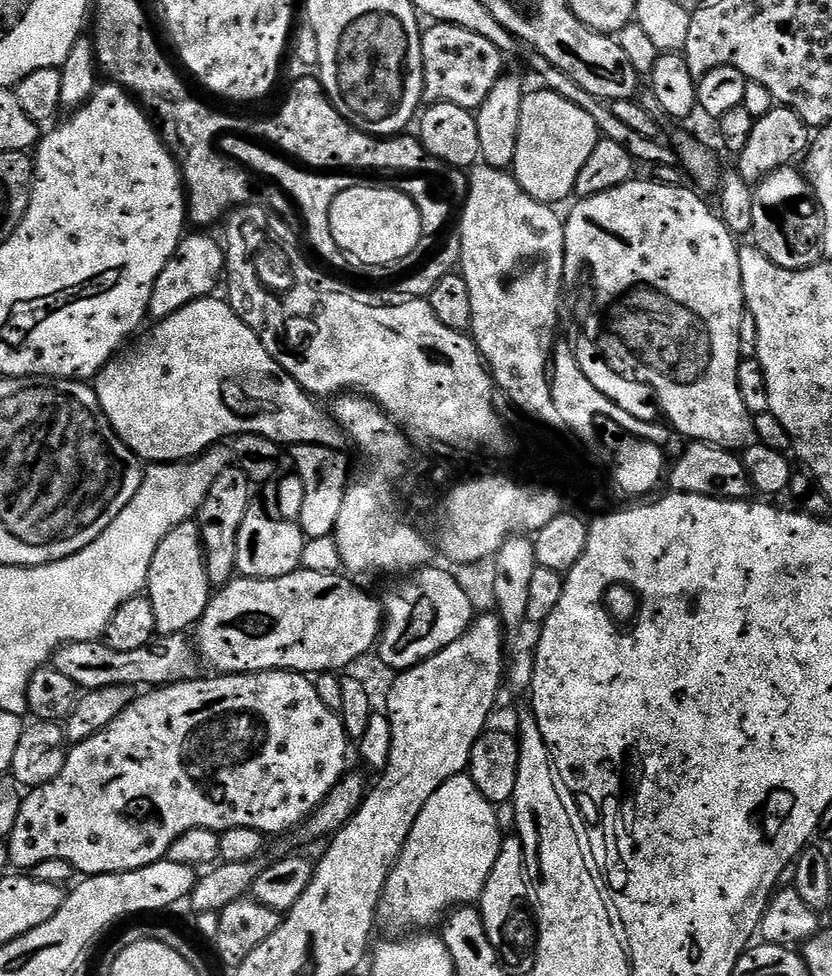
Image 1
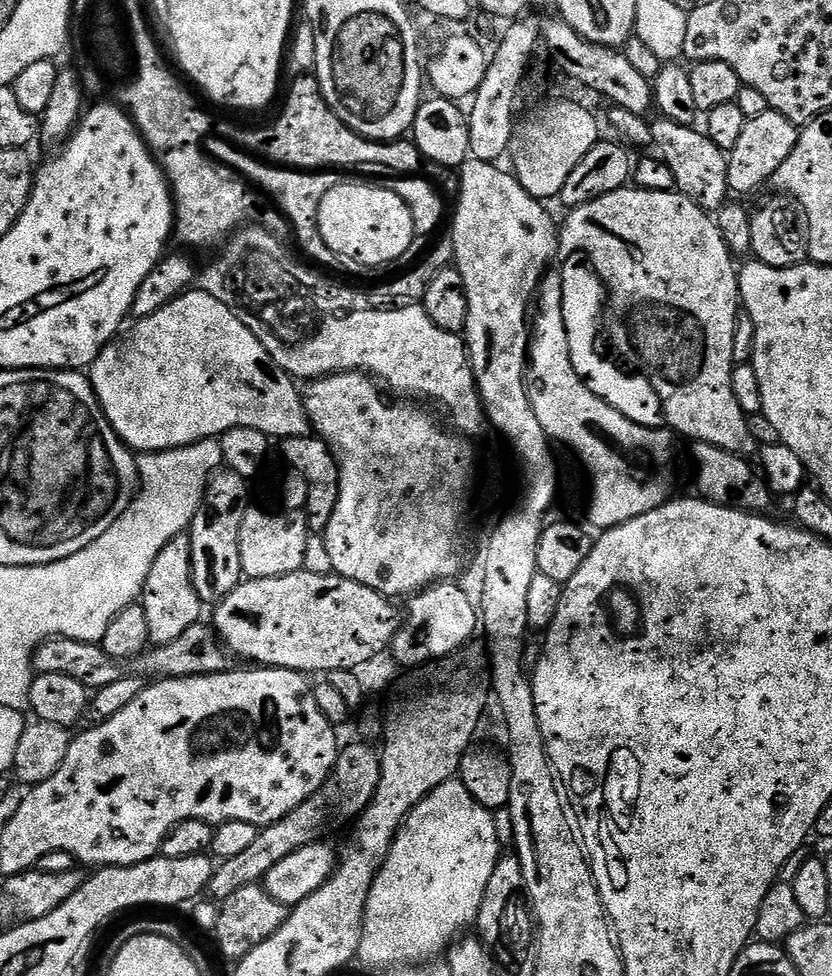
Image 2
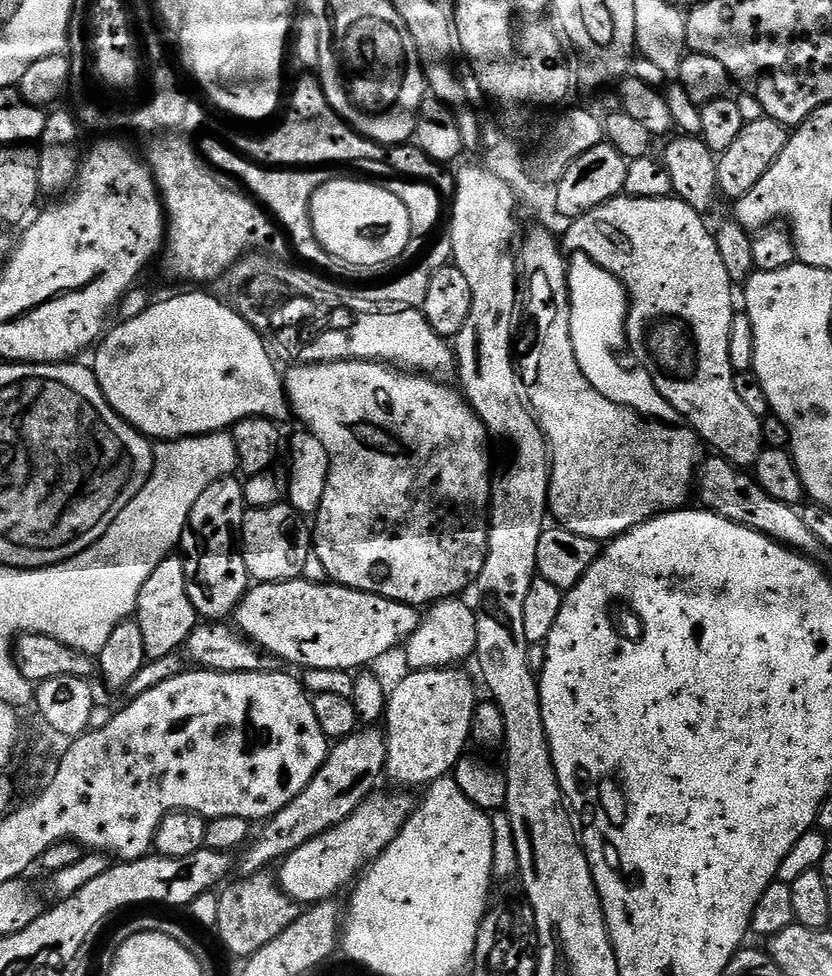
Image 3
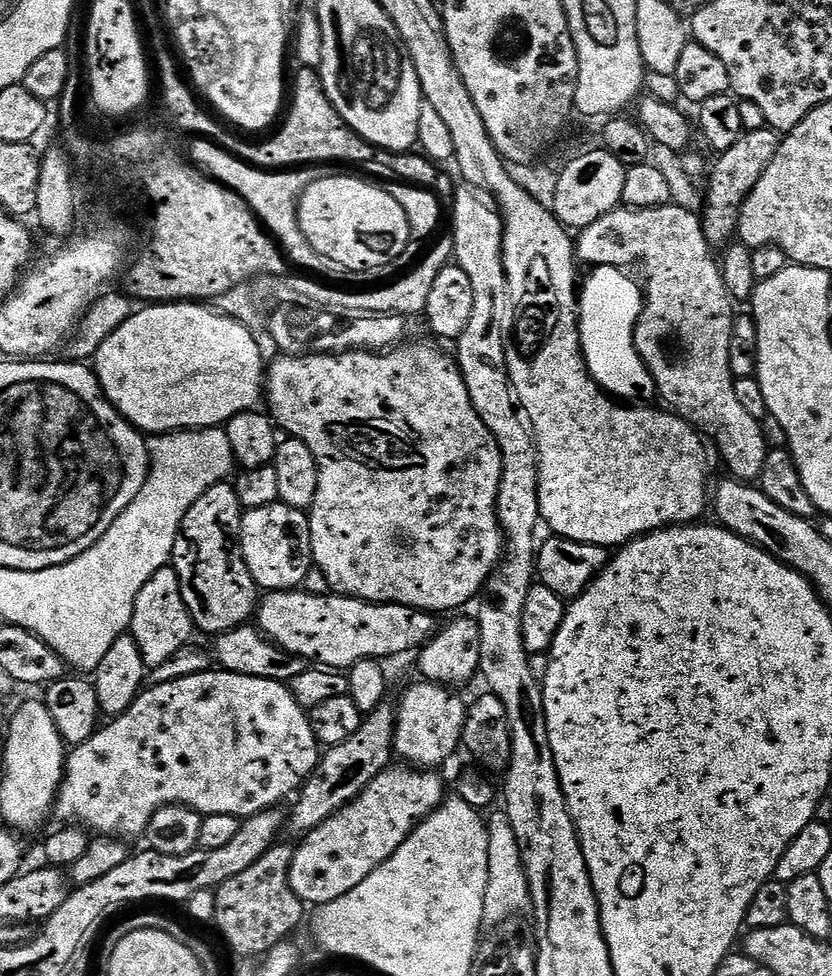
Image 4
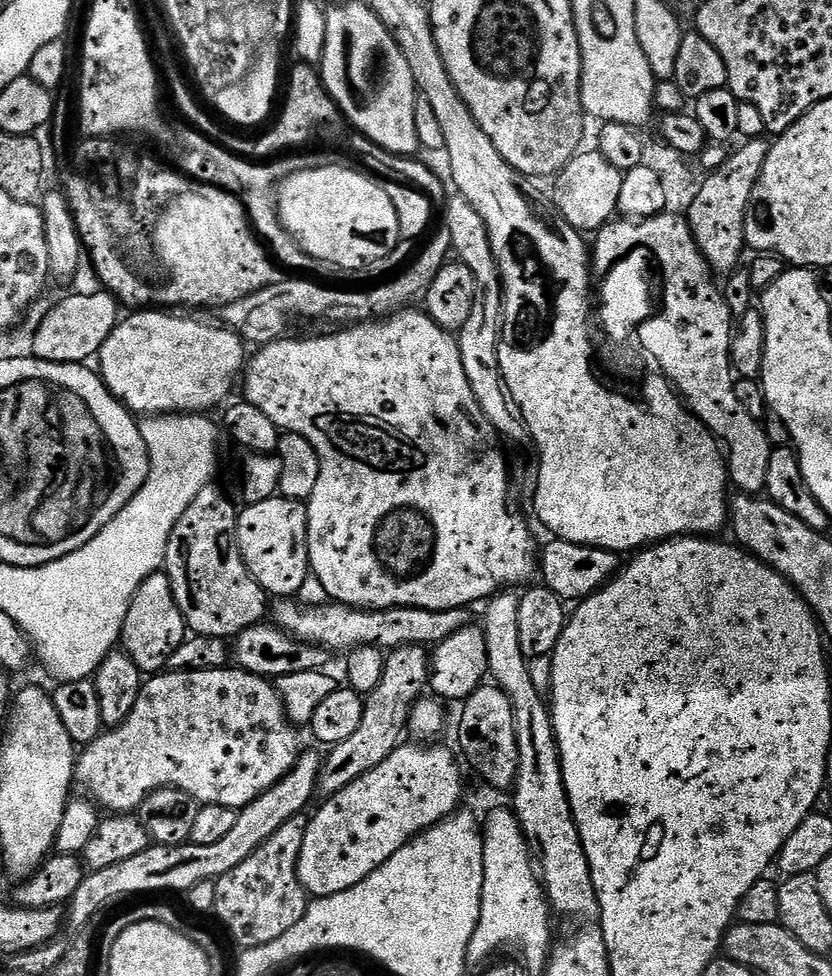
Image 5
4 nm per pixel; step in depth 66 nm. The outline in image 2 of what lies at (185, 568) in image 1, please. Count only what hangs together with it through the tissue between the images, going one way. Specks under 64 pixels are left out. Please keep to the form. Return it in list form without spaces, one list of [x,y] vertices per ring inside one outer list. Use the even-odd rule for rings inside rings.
[[[187,535],[175,536],[158,554],[158,558],[154,558],[154,566],[150,566],[150,574],[144,583],[142,603],[153,645],[174,642],[174,638],[182,638],[183,632],[190,630],[190,626],[201,623],[202,605],[192,581],[190,542]]]

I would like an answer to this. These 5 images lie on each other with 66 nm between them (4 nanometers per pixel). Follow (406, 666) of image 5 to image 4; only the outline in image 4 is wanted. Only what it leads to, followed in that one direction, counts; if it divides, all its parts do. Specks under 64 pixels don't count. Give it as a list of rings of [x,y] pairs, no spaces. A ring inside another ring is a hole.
[[[385,702],[365,715],[362,726],[358,726],[358,731],[351,738],[328,748],[321,755],[318,767],[304,781],[295,797],[297,800],[292,808],[292,816],[290,812],[290,828],[292,824],[293,830],[299,834],[312,832],[322,826],[326,818],[358,798],[358,794],[362,794],[362,790],[366,790],[366,786],[370,786],[370,782],[374,782],[374,778],[378,778],[378,774],[382,774],[393,763],[395,733],[396,713],[391,703]]]

